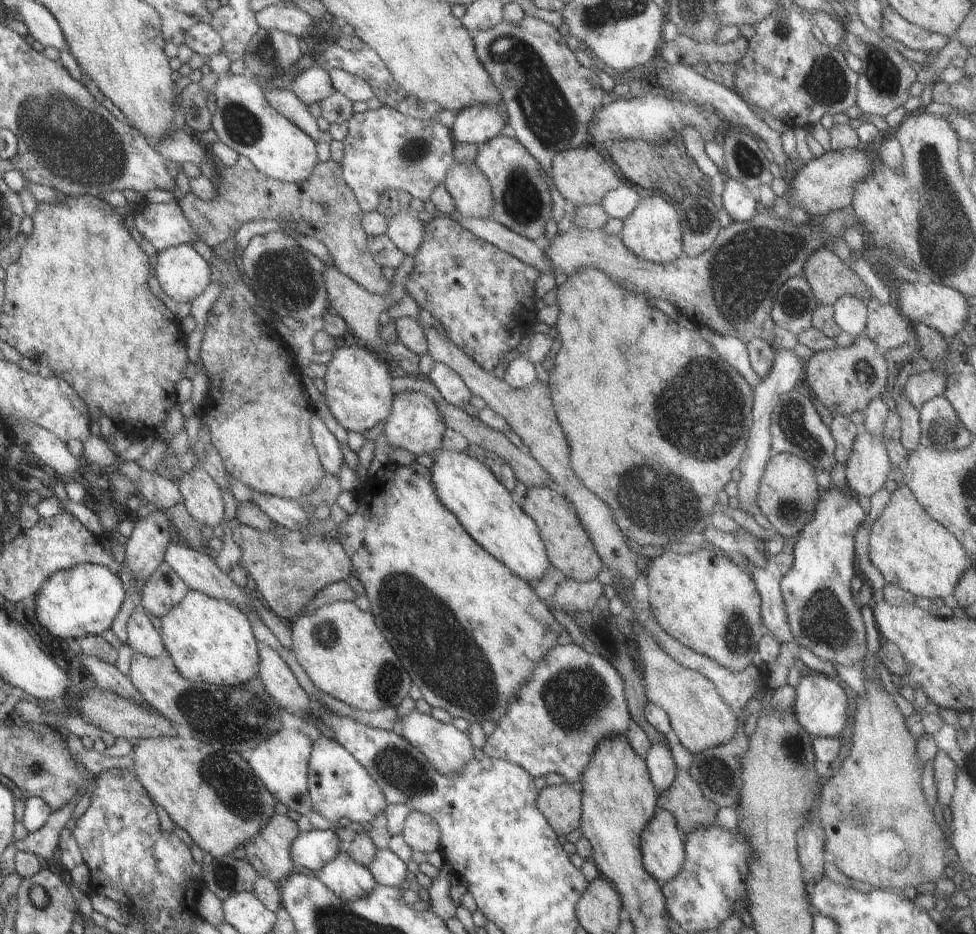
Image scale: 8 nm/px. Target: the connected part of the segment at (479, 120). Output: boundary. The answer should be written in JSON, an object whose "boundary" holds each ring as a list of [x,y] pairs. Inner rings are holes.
{"boundary":[[[503,104],[502,107],[495,105],[473,105],[458,112],[454,126],[450,129],[451,138],[455,143],[482,145],[484,142],[505,133],[504,126],[507,124],[508,114]]]}

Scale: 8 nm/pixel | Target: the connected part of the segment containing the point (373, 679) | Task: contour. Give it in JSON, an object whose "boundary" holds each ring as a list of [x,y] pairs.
{"boundary":[[[335,601],[319,607],[311,613],[298,616],[290,627],[292,646],[298,664],[306,671],[312,684],[322,692],[352,705],[357,709],[375,711],[388,706],[397,708],[409,696],[412,680],[405,672],[400,658],[392,651],[390,644],[376,627],[370,611],[362,611],[354,601]]]}

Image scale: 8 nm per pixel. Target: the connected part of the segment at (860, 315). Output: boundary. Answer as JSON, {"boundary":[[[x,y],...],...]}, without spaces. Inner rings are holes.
{"boundary":[[[842,296],[832,305],[833,320],[840,331],[848,332],[850,335],[858,338],[864,331],[867,320],[866,302],[856,299],[852,296]]]}

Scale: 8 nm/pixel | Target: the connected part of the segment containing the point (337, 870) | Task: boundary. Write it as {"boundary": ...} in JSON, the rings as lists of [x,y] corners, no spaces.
{"boundary":[[[342,847],[335,858],[317,871],[316,877],[345,900],[365,896],[377,884],[368,868],[357,864],[350,856],[347,856],[346,850]]]}

